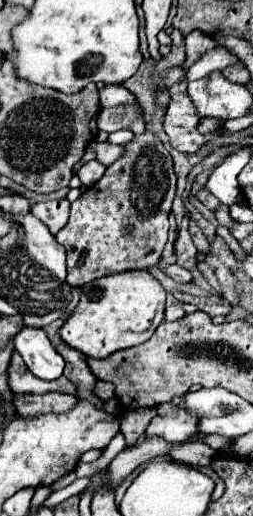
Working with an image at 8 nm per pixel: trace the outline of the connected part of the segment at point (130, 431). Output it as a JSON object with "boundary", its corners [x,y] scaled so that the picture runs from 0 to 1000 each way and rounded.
{"boundary":[[[534,791],[534,795],[502,795],[462,806],[478,818],[478,837],[502,849],[502,864],[526,864],[542,857],[542,849],[573,837],[589,814],[613,802],[621,802],[613,791]]]}

